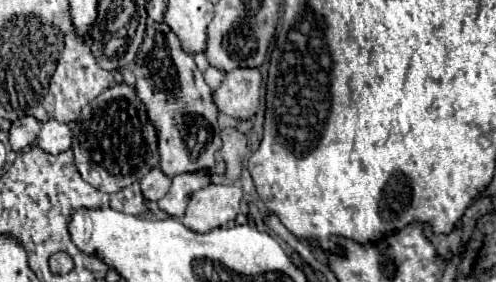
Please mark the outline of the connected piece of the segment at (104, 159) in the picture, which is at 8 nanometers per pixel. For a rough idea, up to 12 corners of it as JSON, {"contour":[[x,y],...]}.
{"contour":[[119,83],[71,125],[75,167],[103,193],[159,165],[157,131]]}

